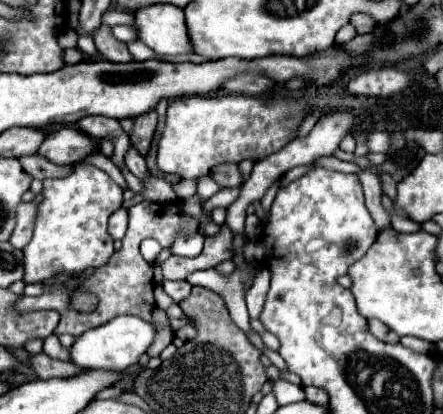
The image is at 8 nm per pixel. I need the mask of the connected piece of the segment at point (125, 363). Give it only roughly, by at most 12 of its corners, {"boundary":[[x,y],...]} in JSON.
{"boundary":[[116,316],[76,338],[82,370],[124,370],[154,340],[152,324]]}

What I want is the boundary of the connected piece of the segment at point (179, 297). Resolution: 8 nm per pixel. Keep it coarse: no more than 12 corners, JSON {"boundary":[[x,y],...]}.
{"boundary":[[164,282],[164,292],[178,304],[188,298],[188,282]]}

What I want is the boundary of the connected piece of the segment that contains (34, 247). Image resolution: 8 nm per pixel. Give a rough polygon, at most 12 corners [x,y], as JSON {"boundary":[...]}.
{"boundary":[[76,164],[44,180],[24,280],[104,266],[122,188]]}

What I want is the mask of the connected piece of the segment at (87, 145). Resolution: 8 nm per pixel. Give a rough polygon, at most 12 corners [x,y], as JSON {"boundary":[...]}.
{"boundary":[[76,128],[50,132],[38,154],[54,164],[74,164],[92,150]]}

